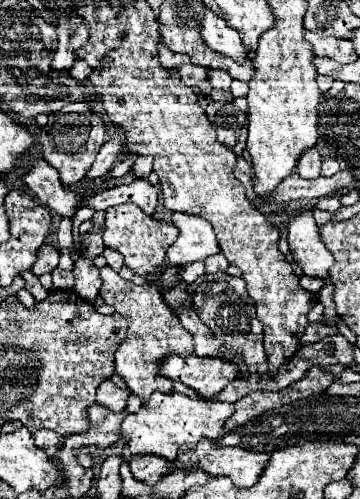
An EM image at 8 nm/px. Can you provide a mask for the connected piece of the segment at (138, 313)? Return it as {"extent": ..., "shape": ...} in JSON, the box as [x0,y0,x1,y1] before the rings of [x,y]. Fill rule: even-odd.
{"extent":[100,265,194,403],"shape":[[[108,265],[100,269],[102,279],[102,289],[100,297],[104,299],[106,305],[112,305],[116,313],[124,315],[128,321],[128,335],[126,339],[118,345],[114,353],[114,367],[116,373],[128,383],[128,389],[136,393],[142,403],[150,393],[162,391],[170,393],[172,381],[162,377],[158,373],[158,361],[166,353],[194,353],[194,341],[186,329],[182,329],[178,317],[168,309],[164,303],[164,295],[156,285],[134,285],[132,281],[122,279],[116,271],[112,271]]]}

